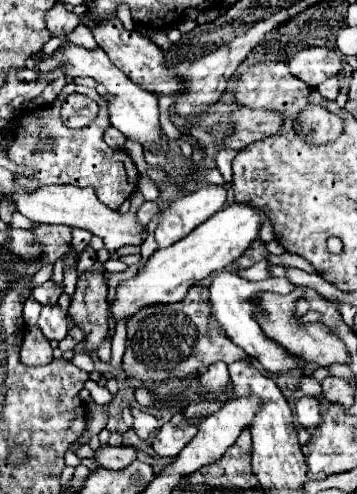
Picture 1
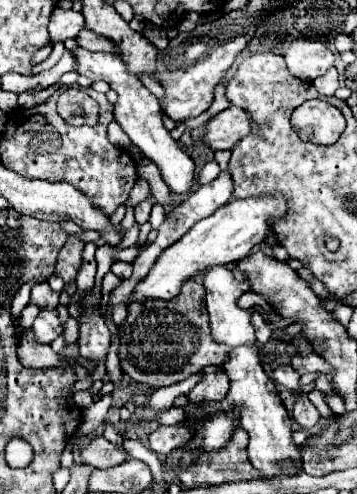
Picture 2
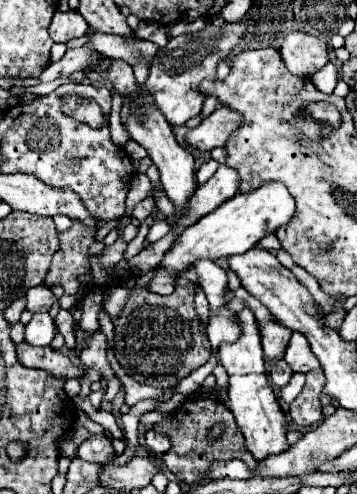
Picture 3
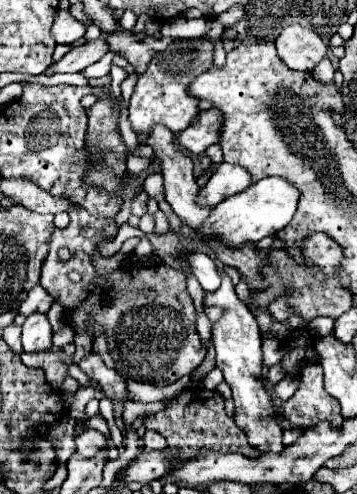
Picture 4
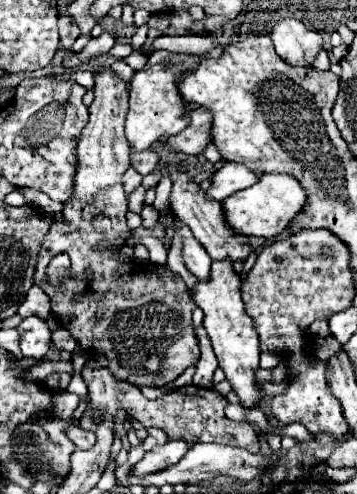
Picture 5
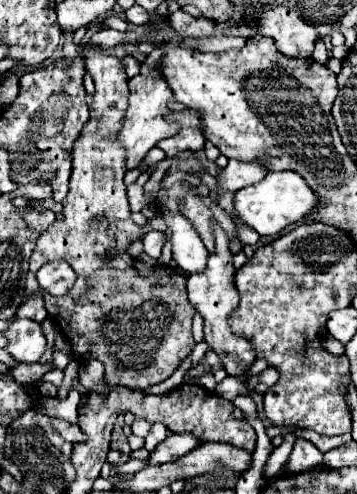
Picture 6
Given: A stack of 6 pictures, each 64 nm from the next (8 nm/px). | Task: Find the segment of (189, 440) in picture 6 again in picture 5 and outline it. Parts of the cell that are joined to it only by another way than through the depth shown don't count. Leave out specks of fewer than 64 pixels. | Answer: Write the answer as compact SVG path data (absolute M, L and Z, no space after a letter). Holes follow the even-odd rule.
M170 440L164 446L156 446L154 450L146 452L144 458L132 468L132 476L146 476L148 472L162 472L176 464L188 452L188 444L182 440Z

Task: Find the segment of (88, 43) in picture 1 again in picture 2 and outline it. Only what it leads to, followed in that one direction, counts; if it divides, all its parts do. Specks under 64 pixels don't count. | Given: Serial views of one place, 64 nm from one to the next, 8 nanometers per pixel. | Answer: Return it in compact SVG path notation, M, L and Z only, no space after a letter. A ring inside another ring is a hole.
M82 28L78 32L76 42L78 42L78 46L82 46L86 50L92 50L92 52L110 52L110 54L114 54L114 46L108 44L108 40L102 40L102 36L96 36L94 32L90 32L88 28Z

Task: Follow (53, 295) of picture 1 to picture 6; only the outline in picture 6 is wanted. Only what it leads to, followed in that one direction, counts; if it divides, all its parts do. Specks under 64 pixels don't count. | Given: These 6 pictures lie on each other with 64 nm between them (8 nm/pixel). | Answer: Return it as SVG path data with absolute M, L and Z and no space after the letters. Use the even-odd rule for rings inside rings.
M34 294L30 296L16 312L16 318L30 318L30 320L36 320L36 322L44 322L48 318L48 312L46 312L46 306L44 306L44 298L40 294Z

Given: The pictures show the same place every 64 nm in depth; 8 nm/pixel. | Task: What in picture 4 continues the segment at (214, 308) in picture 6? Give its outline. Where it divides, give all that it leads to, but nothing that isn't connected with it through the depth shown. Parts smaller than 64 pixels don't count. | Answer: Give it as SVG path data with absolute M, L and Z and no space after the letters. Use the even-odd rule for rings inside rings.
M220 270L222 274L222 286L218 288L218 292L214 294L206 294L206 306L224 306L224 314L218 322L212 324L212 336L214 336L214 346L216 346L216 366L222 370L226 382L232 386L232 398L234 398L234 418L238 428L244 428L248 442L252 444L252 448L256 448L260 454L264 452L282 452L284 444L282 444L282 426L276 420L276 406L272 402L272 396L266 392L262 380L264 380L264 372L262 372L262 342L260 342L260 330L258 330L258 322L252 316L252 312L246 308L244 302L238 300L236 292L234 292L234 284L230 282L230 278L226 276L224 270Z

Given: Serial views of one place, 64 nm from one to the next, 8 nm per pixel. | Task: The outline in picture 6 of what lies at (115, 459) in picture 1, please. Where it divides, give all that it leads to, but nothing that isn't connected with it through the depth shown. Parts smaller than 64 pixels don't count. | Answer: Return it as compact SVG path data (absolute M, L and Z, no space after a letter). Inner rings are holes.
M54 418L54 428L62 434L64 440L68 440L68 442L72 442L72 444L80 444L80 442L84 444L84 442L88 442L88 436L84 436L84 432L80 432L78 424L70 424L70 422L66 422L66 420Z

